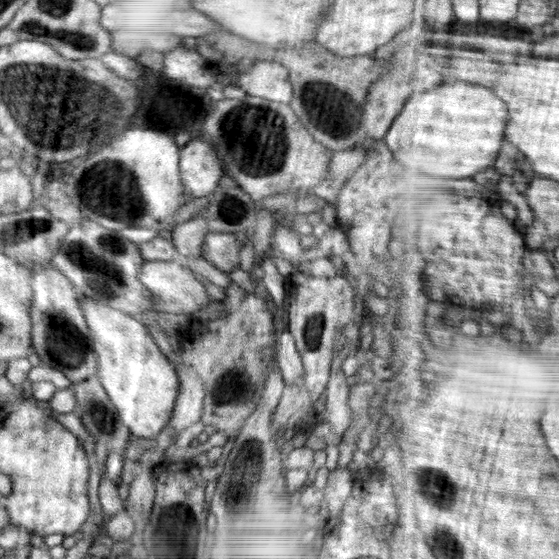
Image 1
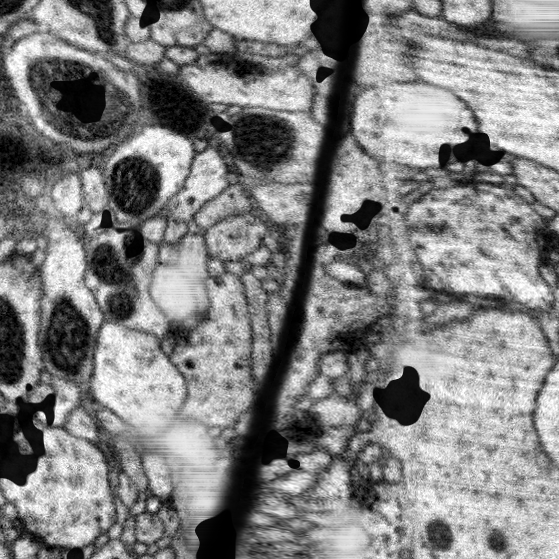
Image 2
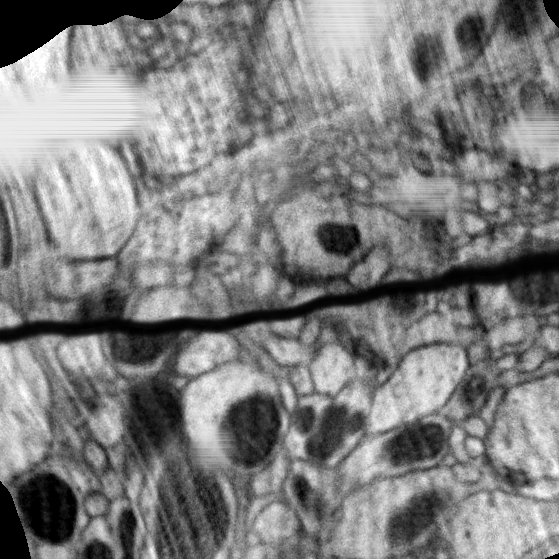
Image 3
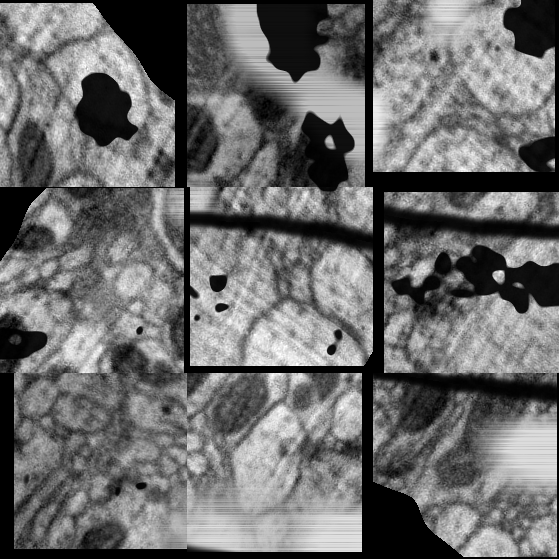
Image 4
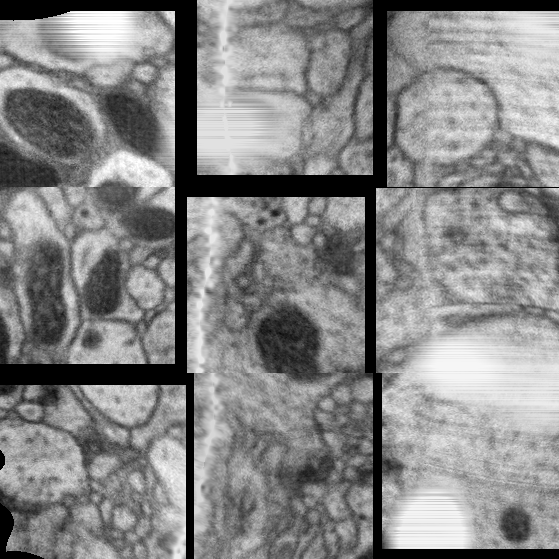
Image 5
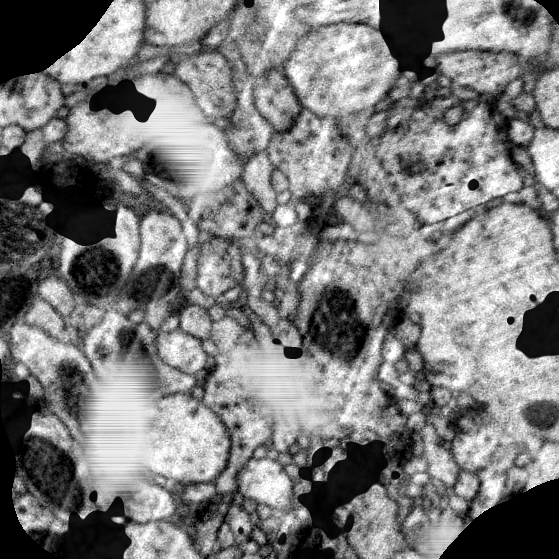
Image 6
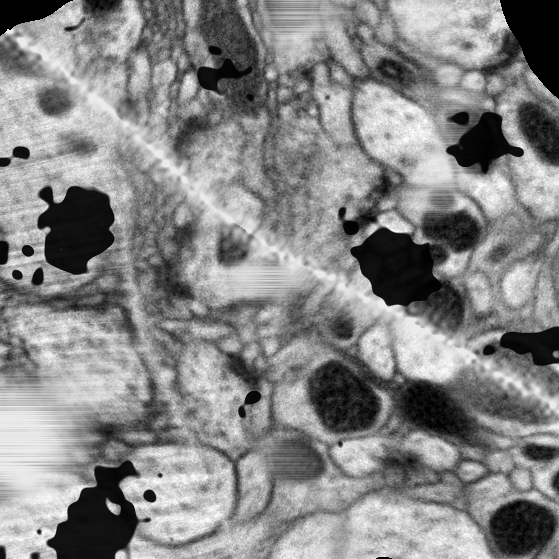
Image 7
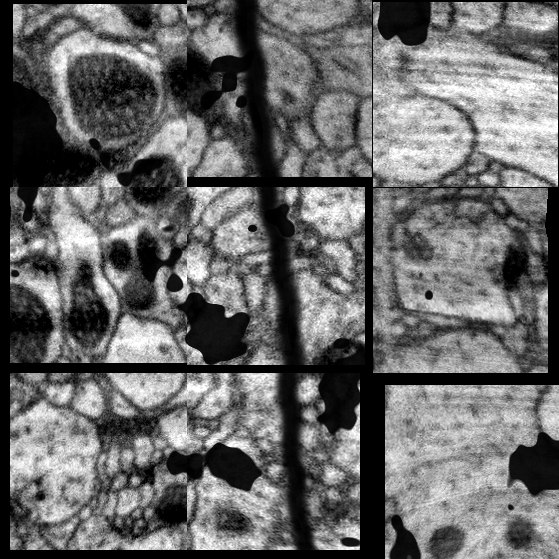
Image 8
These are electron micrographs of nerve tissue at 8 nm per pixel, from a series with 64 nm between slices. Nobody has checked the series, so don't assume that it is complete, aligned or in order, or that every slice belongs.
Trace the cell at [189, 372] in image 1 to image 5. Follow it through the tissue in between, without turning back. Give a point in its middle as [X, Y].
[172, 464]

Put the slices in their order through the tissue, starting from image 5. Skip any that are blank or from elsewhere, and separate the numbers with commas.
5, 6, 8, 2, 4, 7, 3, 1

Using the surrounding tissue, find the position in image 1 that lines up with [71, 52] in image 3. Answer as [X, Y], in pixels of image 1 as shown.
[557, 182]

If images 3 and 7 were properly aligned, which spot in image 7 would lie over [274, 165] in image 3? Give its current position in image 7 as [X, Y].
[154, 296]

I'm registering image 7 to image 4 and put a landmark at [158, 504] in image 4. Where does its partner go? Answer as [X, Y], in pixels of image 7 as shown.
[223, 305]

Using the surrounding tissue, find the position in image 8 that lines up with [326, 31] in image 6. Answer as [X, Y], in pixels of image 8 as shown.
[416, 101]

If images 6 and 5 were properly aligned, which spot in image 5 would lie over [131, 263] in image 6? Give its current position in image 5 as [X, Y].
[148, 199]

